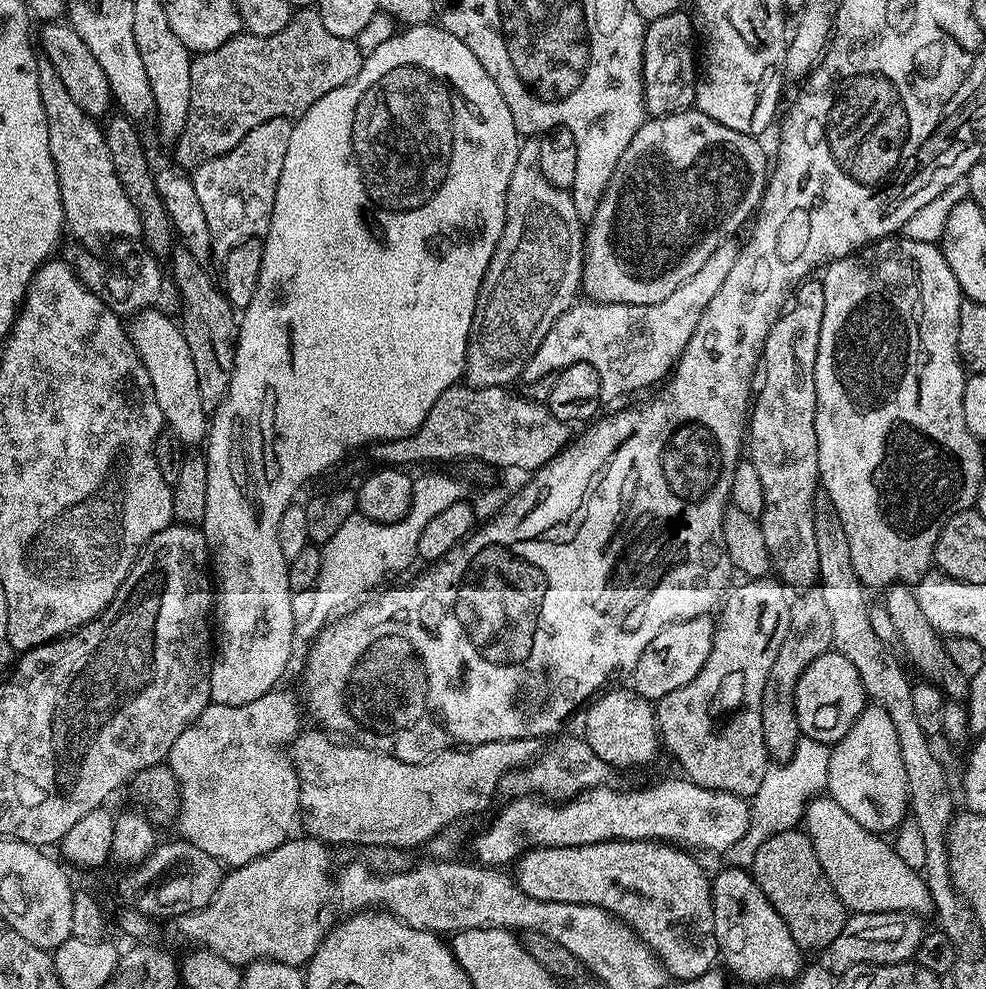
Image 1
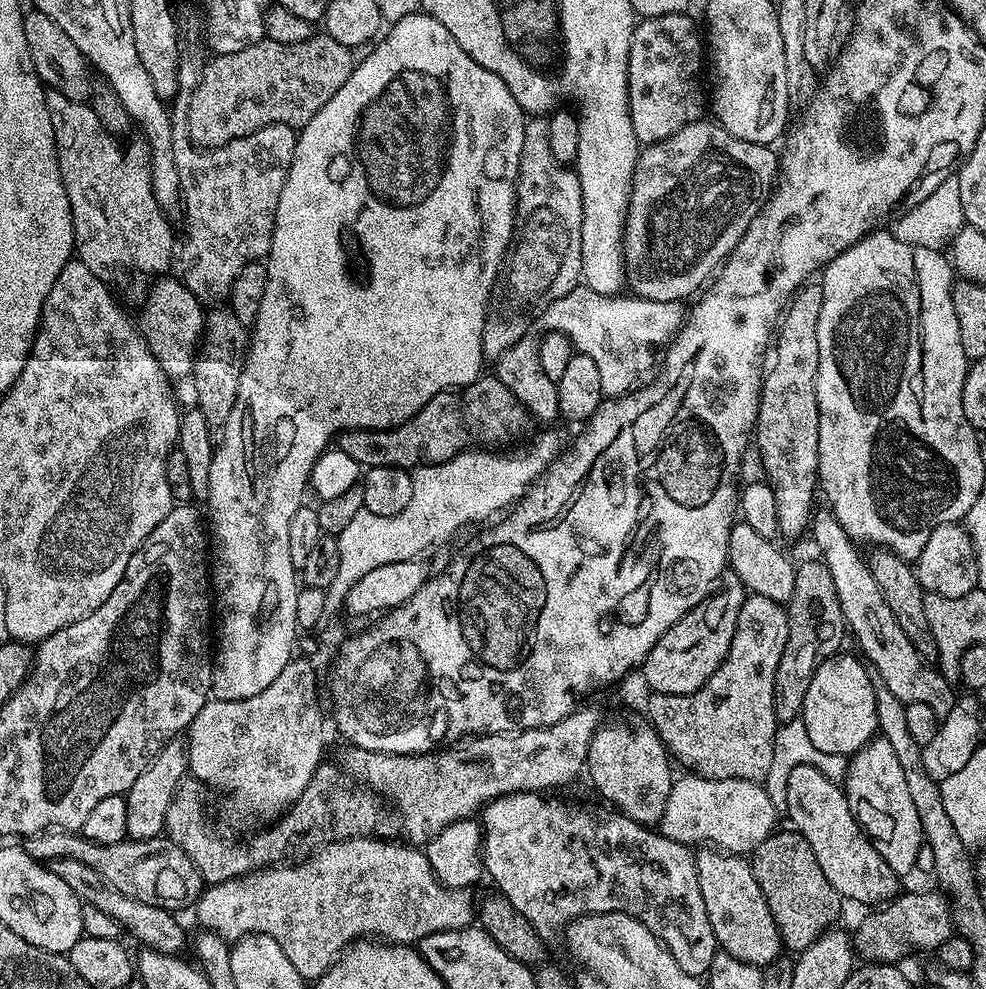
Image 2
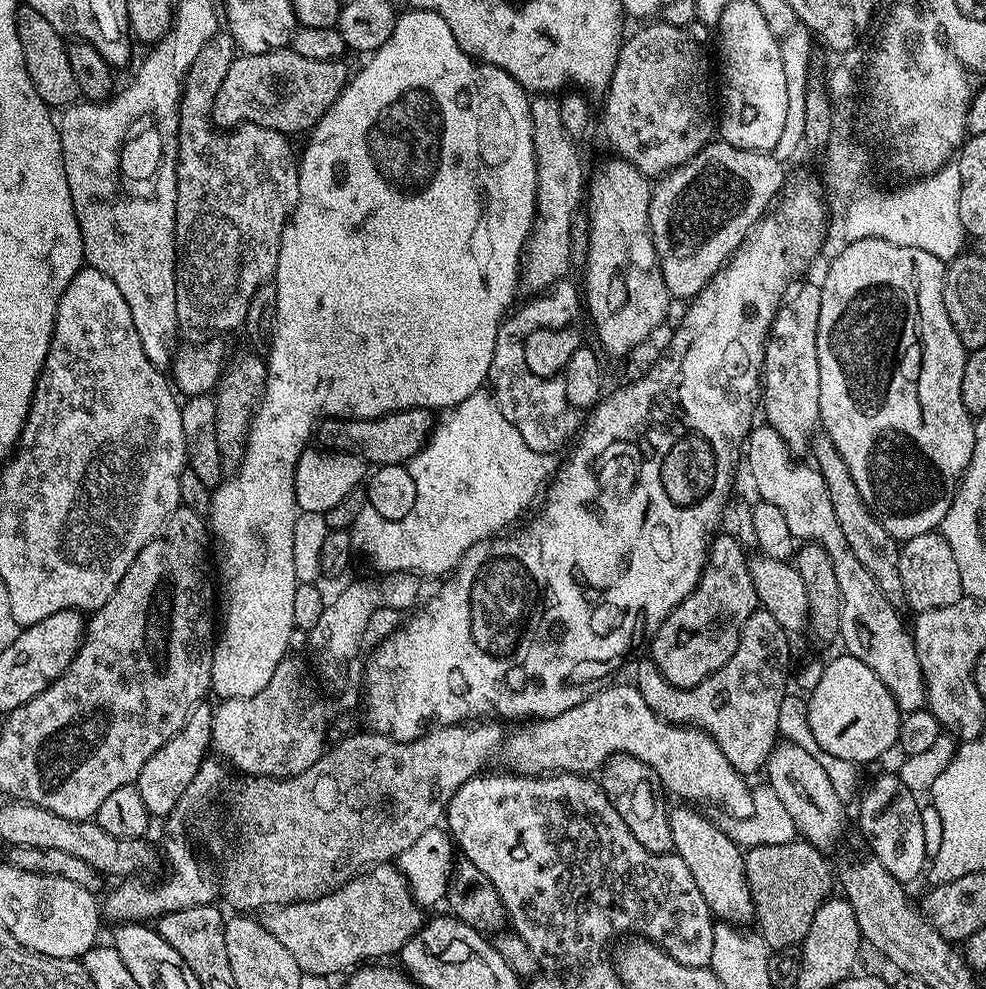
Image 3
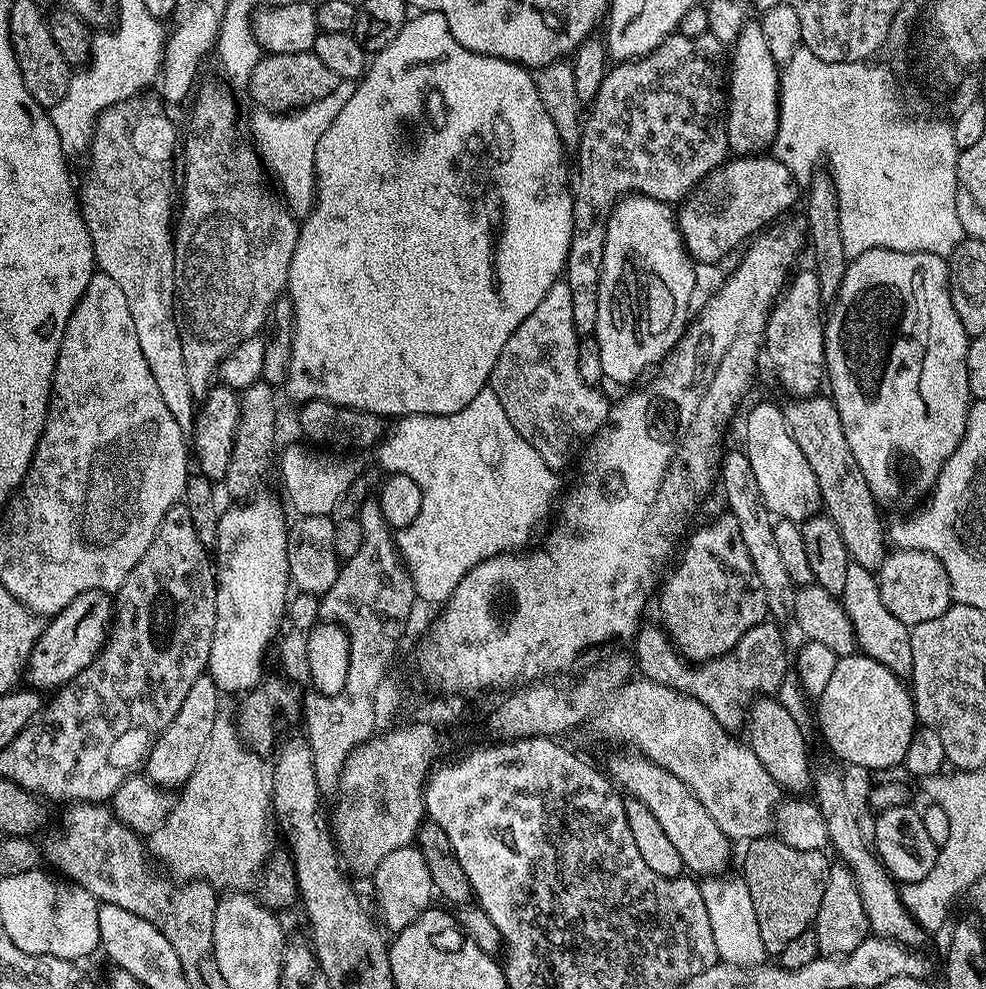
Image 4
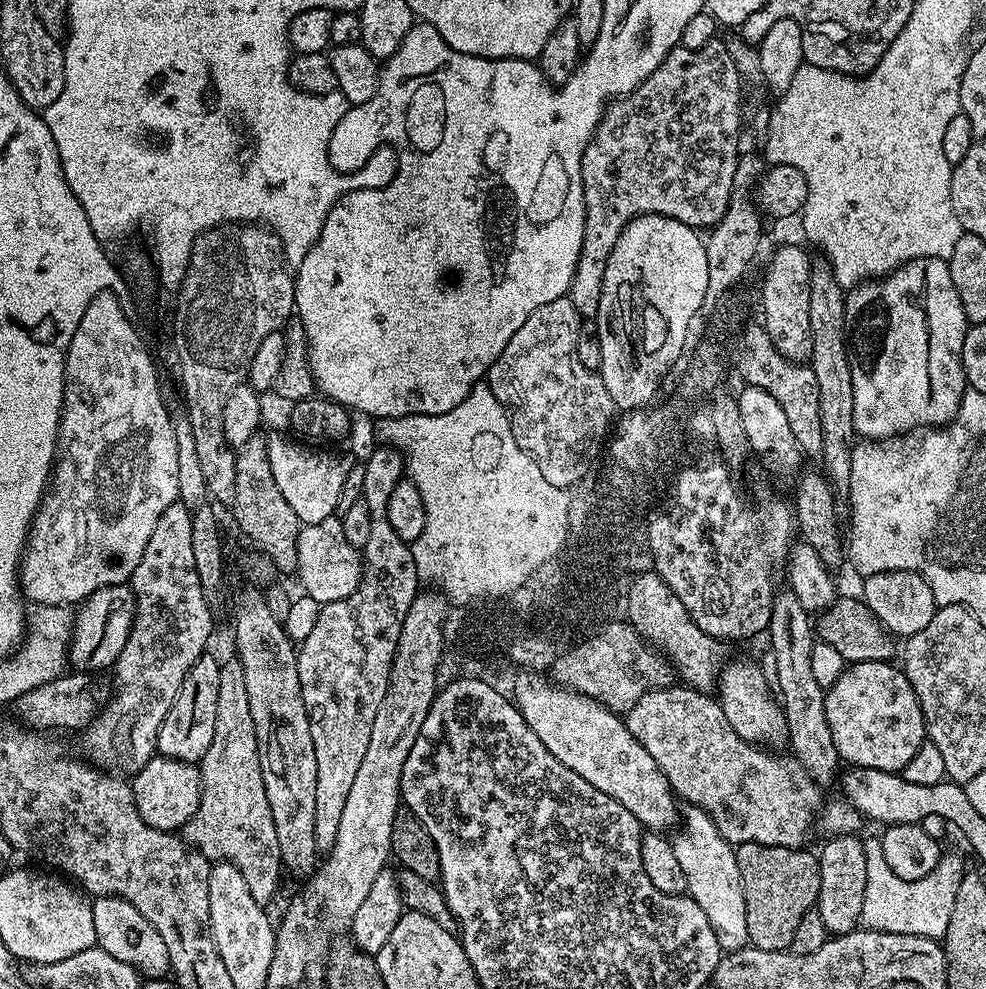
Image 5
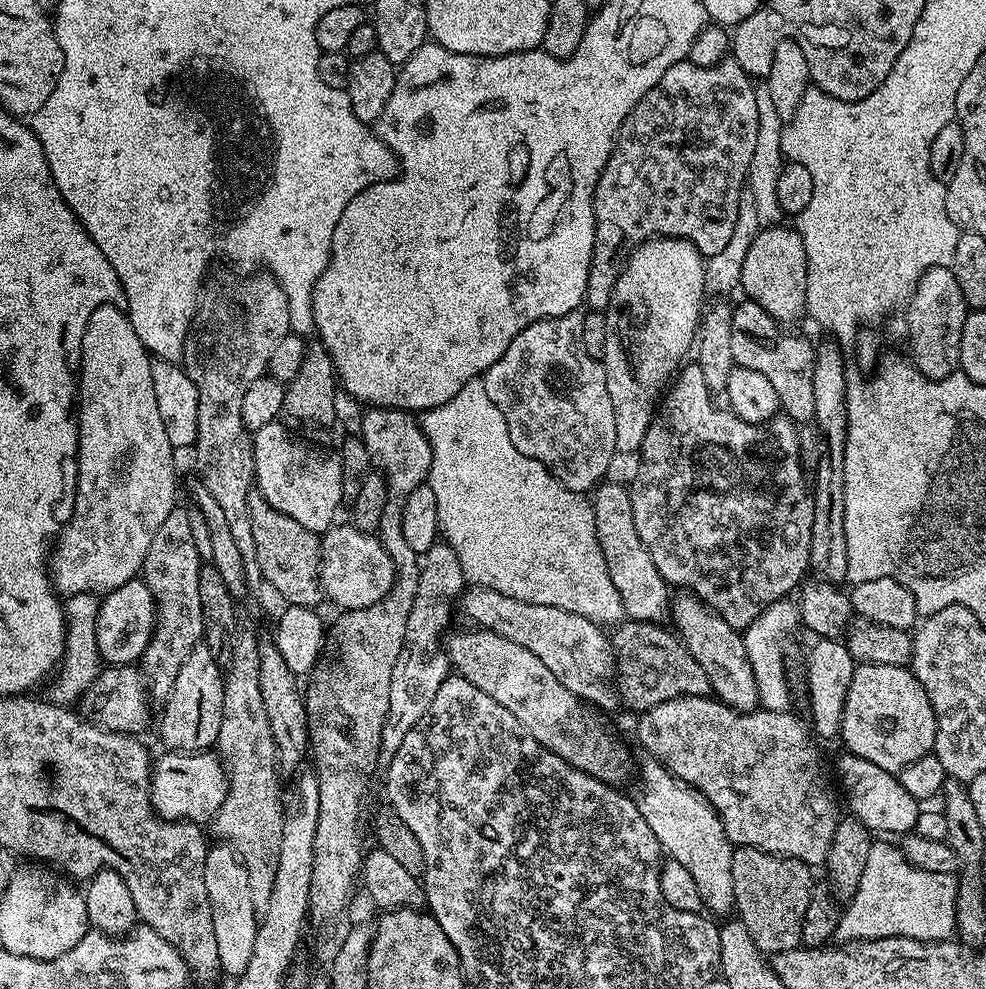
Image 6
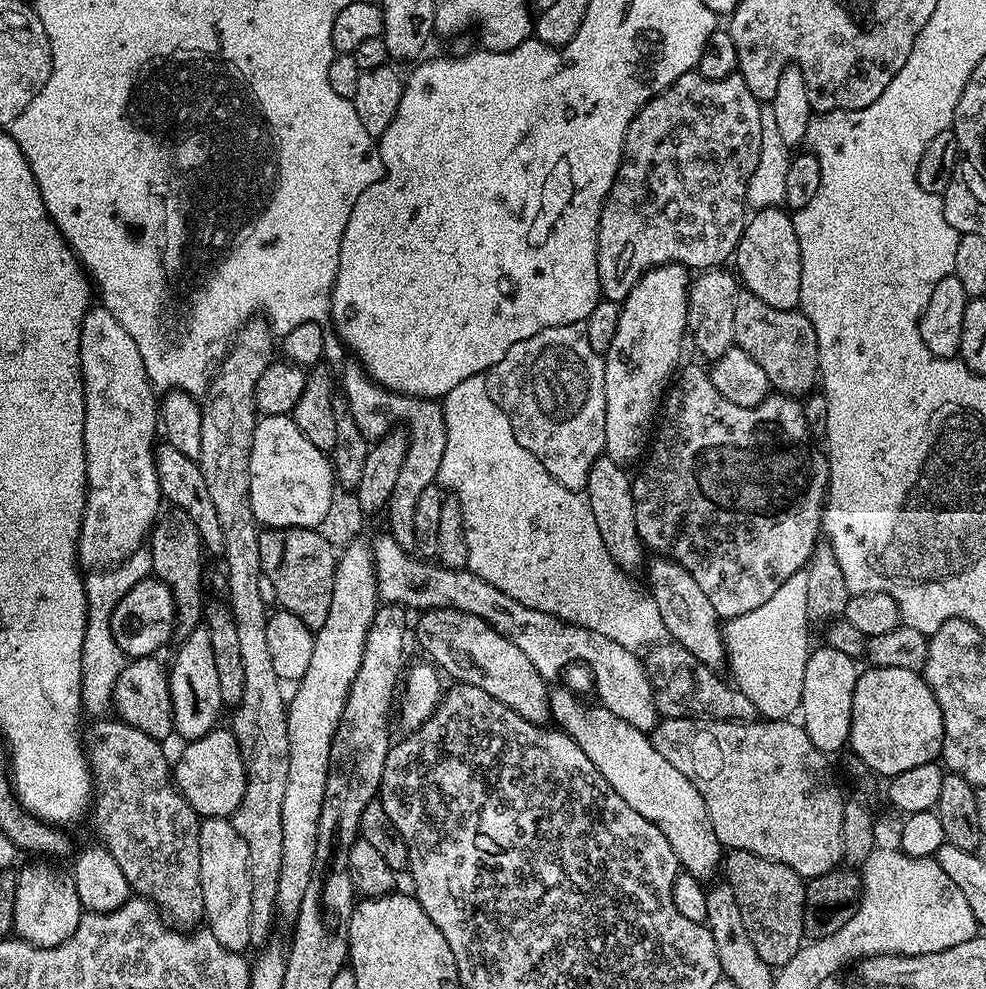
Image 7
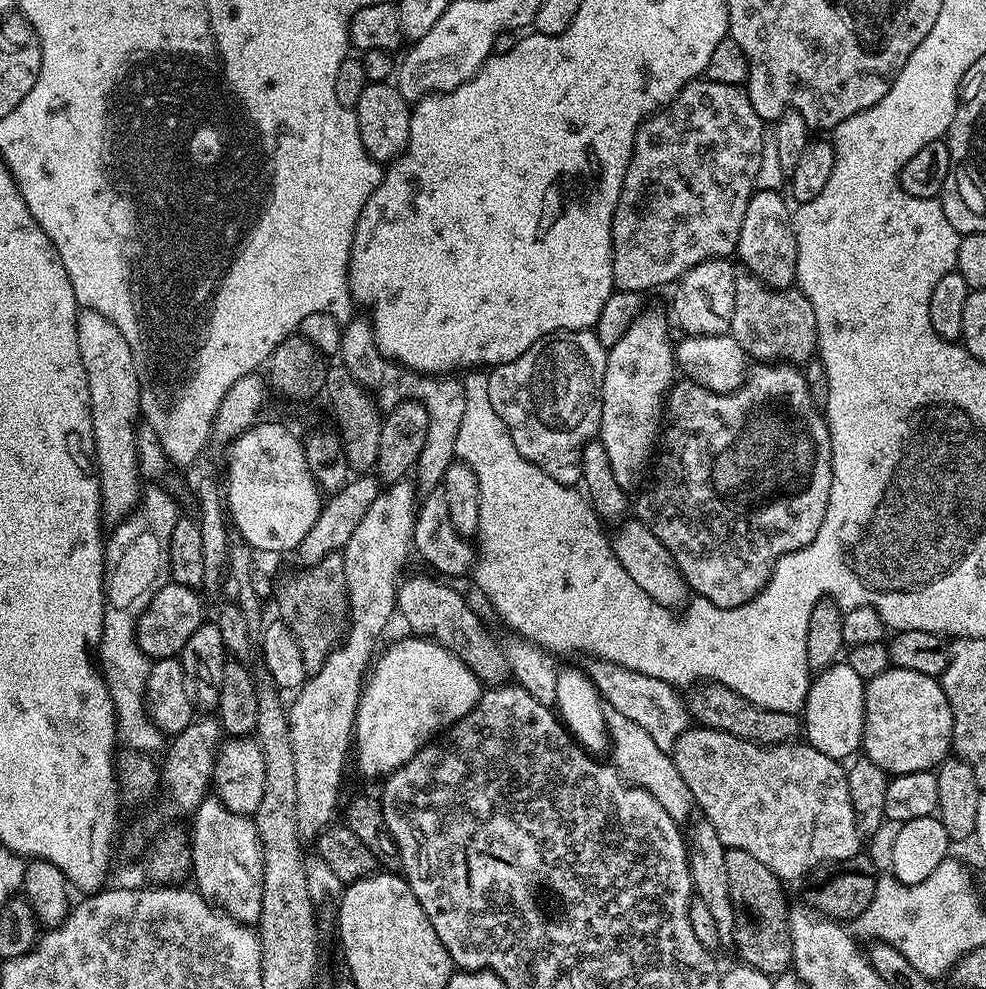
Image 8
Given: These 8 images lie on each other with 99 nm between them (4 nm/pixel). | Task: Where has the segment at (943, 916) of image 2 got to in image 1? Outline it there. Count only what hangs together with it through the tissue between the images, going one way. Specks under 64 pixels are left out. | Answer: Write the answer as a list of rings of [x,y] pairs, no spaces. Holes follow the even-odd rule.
[[[854,912],[849,915],[842,934],[826,949],[837,973],[856,964],[903,964],[916,955],[926,931],[925,921],[913,912]]]

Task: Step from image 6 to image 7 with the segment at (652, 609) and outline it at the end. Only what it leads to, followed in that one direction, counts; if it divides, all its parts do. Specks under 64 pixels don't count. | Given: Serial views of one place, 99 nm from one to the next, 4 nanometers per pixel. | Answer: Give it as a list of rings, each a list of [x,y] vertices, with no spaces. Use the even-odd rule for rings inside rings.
[[[605,454],[599,456],[590,470],[590,478],[586,495],[590,510],[594,510],[594,522],[598,522],[598,530],[602,534],[602,542],[606,542],[606,550],[610,550],[610,558],[624,572],[635,573],[635,568],[643,569],[646,564],[644,552],[646,545],[640,539],[636,525],[636,503],[632,497],[632,480],[621,465],[615,464]]]

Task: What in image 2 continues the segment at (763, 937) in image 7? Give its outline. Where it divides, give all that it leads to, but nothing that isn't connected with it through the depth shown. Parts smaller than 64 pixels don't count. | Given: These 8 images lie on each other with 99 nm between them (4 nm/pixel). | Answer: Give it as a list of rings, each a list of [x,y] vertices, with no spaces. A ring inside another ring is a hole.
[[[773,831],[750,853],[750,863],[754,878],[758,878],[758,886],[762,886],[762,898],[766,898],[770,914],[774,914],[781,945],[789,953],[799,954],[837,923],[842,898],[834,886],[826,882],[826,874],[822,874],[822,866],[818,866],[810,842],[806,842],[798,831],[780,831]]]

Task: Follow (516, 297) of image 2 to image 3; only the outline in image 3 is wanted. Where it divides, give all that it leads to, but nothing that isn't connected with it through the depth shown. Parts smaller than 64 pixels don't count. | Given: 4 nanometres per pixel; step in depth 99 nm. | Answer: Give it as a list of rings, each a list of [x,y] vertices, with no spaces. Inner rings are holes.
[[[536,94],[528,101],[530,122],[534,130],[536,155],[536,218],[532,234],[520,262],[518,284],[528,294],[540,294],[567,274],[572,262],[572,222],[577,219],[586,196],[584,164],[580,161],[577,141],[562,126],[560,101],[552,94]]]

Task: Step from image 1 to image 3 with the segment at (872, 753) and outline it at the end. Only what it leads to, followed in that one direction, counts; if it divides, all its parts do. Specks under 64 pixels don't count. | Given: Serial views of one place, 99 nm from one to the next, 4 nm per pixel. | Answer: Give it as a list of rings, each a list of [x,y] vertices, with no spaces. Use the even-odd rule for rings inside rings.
[[[880,776],[868,788],[868,793],[859,797],[860,828],[865,832],[864,840],[869,844],[871,855],[875,856],[894,878],[901,882],[916,880],[920,871],[925,871],[930,860],[930,844],[924,833],[924,816],[916,805],[917,797],[897,776]]]

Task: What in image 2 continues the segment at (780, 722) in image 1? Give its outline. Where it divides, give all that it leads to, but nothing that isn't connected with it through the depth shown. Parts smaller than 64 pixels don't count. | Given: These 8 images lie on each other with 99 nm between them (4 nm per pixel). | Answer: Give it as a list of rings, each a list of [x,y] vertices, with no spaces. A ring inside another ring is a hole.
[[[820,558],[795,565],[793,594],[786,603],[788,633],[778,670],[774,670],[774,714],[777,721],[797,719],[804,711],[804,695],[810,690],[810,678],[822,661],[841,651],[846,625],[833,575]]]

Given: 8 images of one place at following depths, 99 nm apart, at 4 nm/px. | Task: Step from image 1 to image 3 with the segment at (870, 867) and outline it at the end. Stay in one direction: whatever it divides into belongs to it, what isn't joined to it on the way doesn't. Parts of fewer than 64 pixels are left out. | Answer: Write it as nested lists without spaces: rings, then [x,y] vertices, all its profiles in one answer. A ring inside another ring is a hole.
[[[777,743],[768,755],[767,772],[767,787],[778,794],[778,799],[782,806],[786,806],[790,818],[794,818],[796,831],[803,839],[816,848],[829,850],[828,848],[834,847],[843,838],[844,827],[848,824],[848,816],[844,813],[846,804],[840,800],[829,775],[822,768],[822,762],[814,752],[796,744]]]

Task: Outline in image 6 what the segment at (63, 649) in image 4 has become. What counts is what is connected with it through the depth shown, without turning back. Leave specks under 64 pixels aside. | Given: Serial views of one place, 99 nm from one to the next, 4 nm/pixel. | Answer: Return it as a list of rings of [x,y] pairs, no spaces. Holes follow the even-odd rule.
[[[137,578],[118,586],[113,592],[107,593],[101,599],[98,610],[96,641],[98,642],[101,661],[108,666],[113,664],[135,665],[143,657],[154,629],[156,629],[156,599],[152,597],[152,591],[145,586],[143,579]]]

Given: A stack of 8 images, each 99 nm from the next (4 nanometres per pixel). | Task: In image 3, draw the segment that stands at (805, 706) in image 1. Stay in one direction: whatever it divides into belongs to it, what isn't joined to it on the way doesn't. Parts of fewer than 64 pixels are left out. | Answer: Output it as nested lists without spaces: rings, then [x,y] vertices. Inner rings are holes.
[[[841,654],[825,663],[822,678],[810,691],[807,704],[815,747],[835,758],[865,766],[897,747],[901,710],[877,674],[854,656]]]

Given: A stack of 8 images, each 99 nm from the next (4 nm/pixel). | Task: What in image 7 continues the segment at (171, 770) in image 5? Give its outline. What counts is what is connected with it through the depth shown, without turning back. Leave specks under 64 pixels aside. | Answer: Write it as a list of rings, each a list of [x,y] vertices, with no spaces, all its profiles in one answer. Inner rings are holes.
[[[217,726],[207,736],[183,745],[184,753],[174,764],[174,783],[197,816],[201,818],[228,818],[238,810],[248,789],[248,765],[240,751],[231,727]]]

